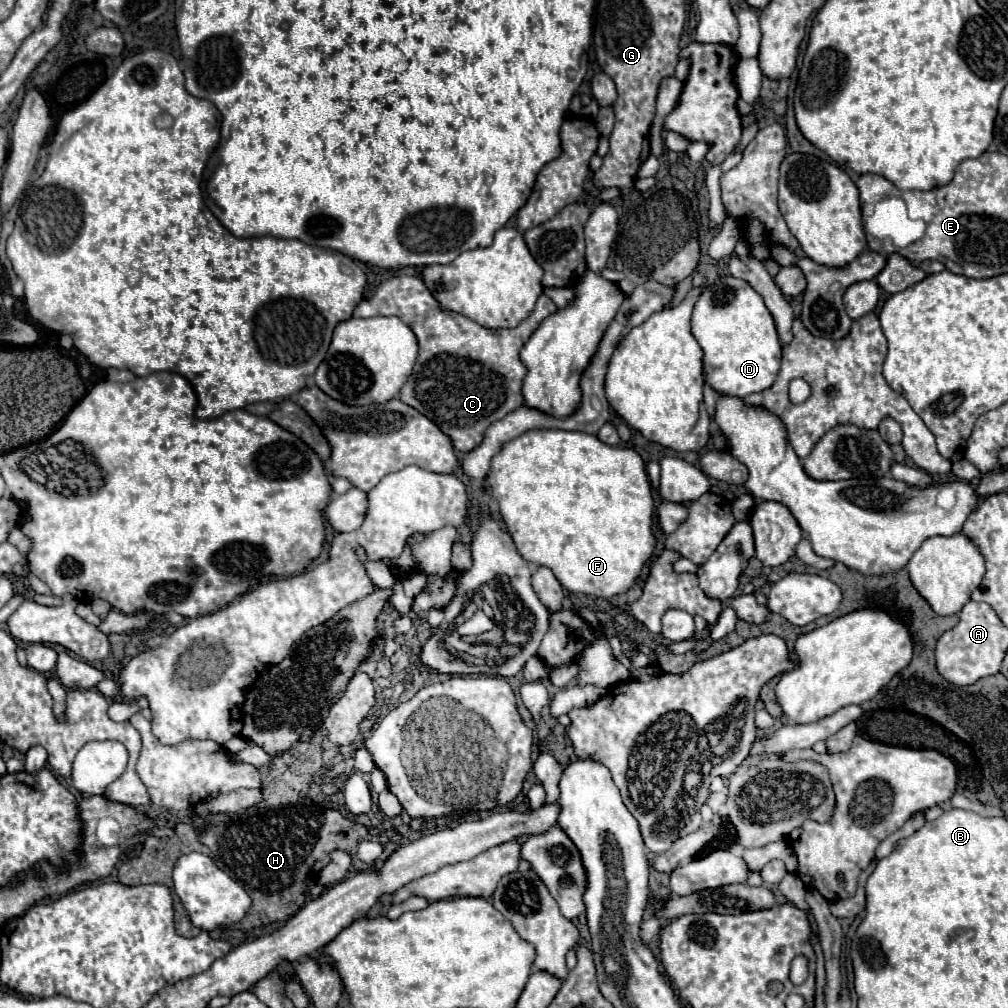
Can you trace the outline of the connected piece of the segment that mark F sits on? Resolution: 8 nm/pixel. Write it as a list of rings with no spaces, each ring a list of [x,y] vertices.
[[[531,429],[501,445],[485,479],[517,551],[529,563],[549,567],[563,589],[595,597],[625,593],[653,553],[653,497],[643,459],[627,447],[611,447],[595,435],[563,429]]]

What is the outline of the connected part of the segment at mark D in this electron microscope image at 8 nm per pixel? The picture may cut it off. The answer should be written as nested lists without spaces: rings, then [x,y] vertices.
[[[731,275],[709,285],[697,299],[691,315],[691,333],[703,349],[705,381],[717,395],[745,397],[765,391],[781,367],[781,341],[761,295],[743,279]]]

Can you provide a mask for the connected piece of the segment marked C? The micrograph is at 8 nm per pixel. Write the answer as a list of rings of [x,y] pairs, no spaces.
[[[395,275],[383,281],[371,299],[363,299],[353,315],[397,315],[411,327],[419,341],[419,357],[399,399],[431,419],[451,439],[455,451],[467,453],[481,443],[481,435],[489,423],[503,419],[513,407],[521,407],[521,385],[527,369],[519,361],[519,351],[541,321],[553,311],[557,311],[555,303],[547,295],[541,295],[531,315],[517,327],[487,329],[459,313],[441,309],[419,277]]]

